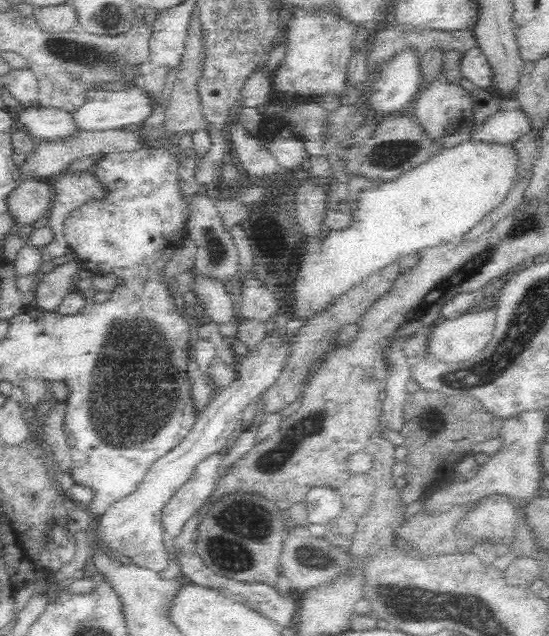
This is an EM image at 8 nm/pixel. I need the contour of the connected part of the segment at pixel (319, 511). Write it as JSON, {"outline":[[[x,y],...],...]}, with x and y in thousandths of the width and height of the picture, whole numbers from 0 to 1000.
{"outline":[[[594,761],[588,764],[566,764],[552,788],[559,792],[559,824],[596,825],[608,818],[623,802],[623,777],[616,769],[603,767]]]}

